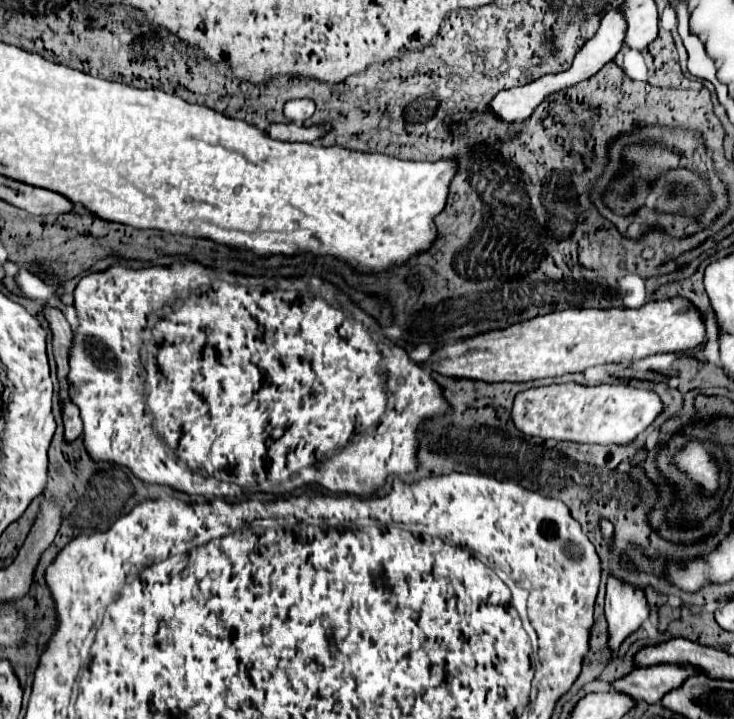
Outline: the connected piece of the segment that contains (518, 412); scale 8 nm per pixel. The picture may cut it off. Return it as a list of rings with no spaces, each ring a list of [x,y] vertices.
[[[552,383],[532,387],[516,395],[512,407],[514,425],[534,437],[562,439],[596,445],[628,445],[662,413],[662,401],[654,389],[638,389],[632,385],[572,385]]]

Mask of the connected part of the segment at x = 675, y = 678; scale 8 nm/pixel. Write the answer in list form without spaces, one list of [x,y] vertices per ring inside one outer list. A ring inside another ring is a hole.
[[[654,665],[644,669],[634,669],[632,673],[612,681],[616,693],[624,693],[632,699],[644,699],[648,703],[658,703],[670,689],[682,685],[690,675],[698,673],[696,669],[682,669],[678,665]]]

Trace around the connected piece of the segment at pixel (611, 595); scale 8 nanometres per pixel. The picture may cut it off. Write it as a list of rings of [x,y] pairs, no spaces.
[[[608,579],[606,591],[606,621],[608,621],[608,649],[618,651],[620,643],[634,633],[648,619],[646,597],[642,591]]]

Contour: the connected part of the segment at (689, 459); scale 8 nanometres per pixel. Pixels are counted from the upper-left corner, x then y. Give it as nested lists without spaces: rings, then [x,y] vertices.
[[[698,443],[686,445],[676,455],[676,463],[682,471],[688,473],[690,479],[694,479],[704,489],[704,493],[714,493],[718,489],[716,463],[712,461],[710,453],[702,445],[698,445]]]

